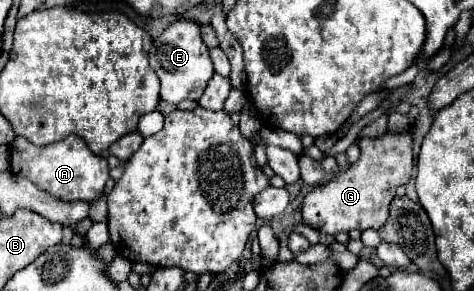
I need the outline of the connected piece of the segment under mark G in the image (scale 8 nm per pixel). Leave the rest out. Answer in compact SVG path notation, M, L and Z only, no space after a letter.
M384 134L380 138L362 138L358 142L362 148L360 160L352 164L346 172L340 172L328 184L314 188L302 202L302 224L318 226L322 234L350 232L354 228L378 230L388 218L388 206L396 194L398 186L406 186L412 176L414 156L412 156L412 134Z

